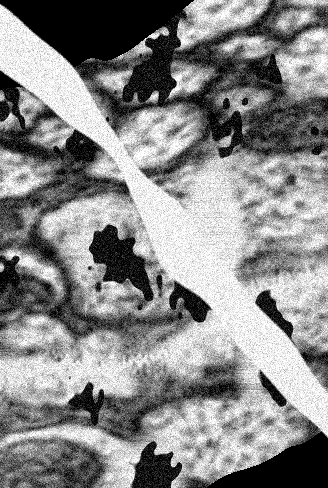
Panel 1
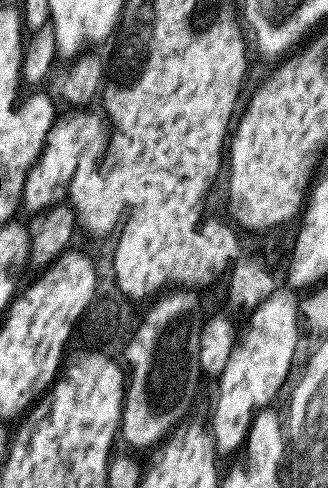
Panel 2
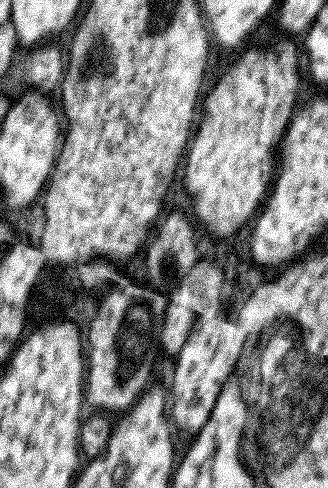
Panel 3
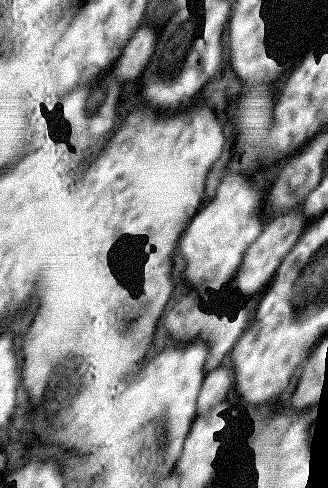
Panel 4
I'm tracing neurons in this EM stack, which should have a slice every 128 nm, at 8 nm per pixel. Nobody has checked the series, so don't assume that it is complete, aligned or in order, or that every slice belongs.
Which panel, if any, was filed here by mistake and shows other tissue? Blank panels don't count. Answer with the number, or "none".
none

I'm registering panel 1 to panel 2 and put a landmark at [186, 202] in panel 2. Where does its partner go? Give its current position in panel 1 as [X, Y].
[115, 308]

